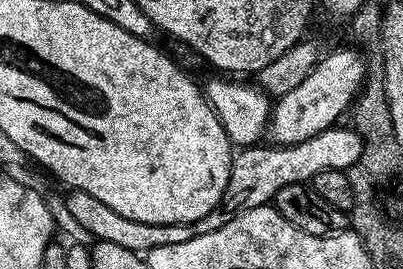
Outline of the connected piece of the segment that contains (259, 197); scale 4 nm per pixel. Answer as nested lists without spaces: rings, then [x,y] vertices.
[[[333,125],[328,128],[327,131],[323,131],[322,133],[318,133],[314,137],[307,139],[302,143],[297,143],[293,145],[284,145],[277,149],[272,149],[276,151],[268,151],[264,147],[260,147],[261,145],[249,145],[243,149],[237,150],[232,157],[232,172],[230,173],[230,181],[226,185],[226,189],[224,190],[224,197],[222,200],[222,209],[217,209],[210,213],[206,213],[206,217],[204,219],[199,219],[198,221],[194,221],[193,223],[175,223],[174,225],[150,225],[149,223],[142,223],[140,221],[130,221],[130,217],[122,217],[122,213],[114,213],[114,209],[110,209],[110,205],[102,205],[102,201],[98,201],[98,197],[90,197],[90,193],[86,193],[85,191],[73,191],[69,190],[67,192],[68,196],[64,199],[64,211],[69,215],[70,218],[73,219],[74,222],[77,223],[78,226],[81,227],[82,230],[85,231],[88,235],[93,235],[91,238],[93,240],[109,243],[110,245],[122,245],[122,249],[130,249],[131,251],[137,253],[147,253],[153,251],[154,249],[158,249],[160,245],[178,245],[181,241],[190,241],[194,237],[198,237],[199,235],[205,235],[206,233],[210,233],[211,231],[217,231],[223,223],[227,223],[229,218],[233,215],[239,215],[241,211],[249,211],[250,209],[254,209],[255,207],[262,207],[268,204],[271,204],[273,200],[276,198],[276,194],[280,192],[286,185],[290,185],[291,183],[303,183],[305,181],[311,181],[311,179],[316,176],[318,173],[322,173],[326,169],[334,169],[335,171],[347,172],[349,170],[348,167],[352,167],[360,163],[360,158],[363,155],[363,145],[364,145],[364,137],[363,134],[359,130],[351,131],[348,127],[340,127],[341,125]]]

